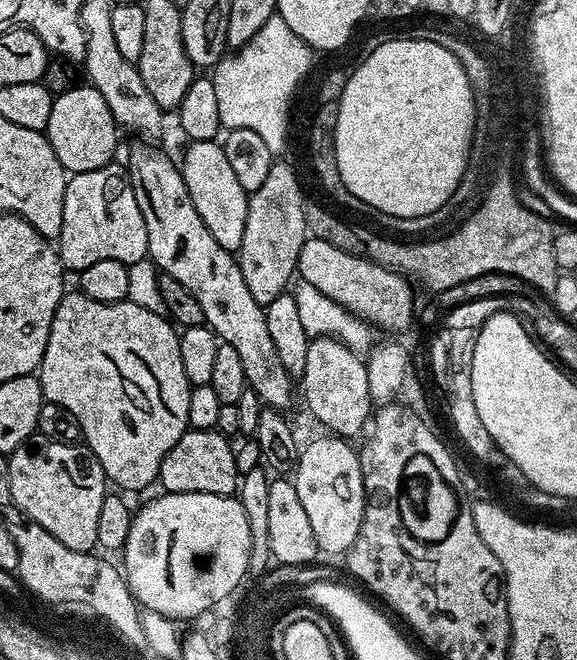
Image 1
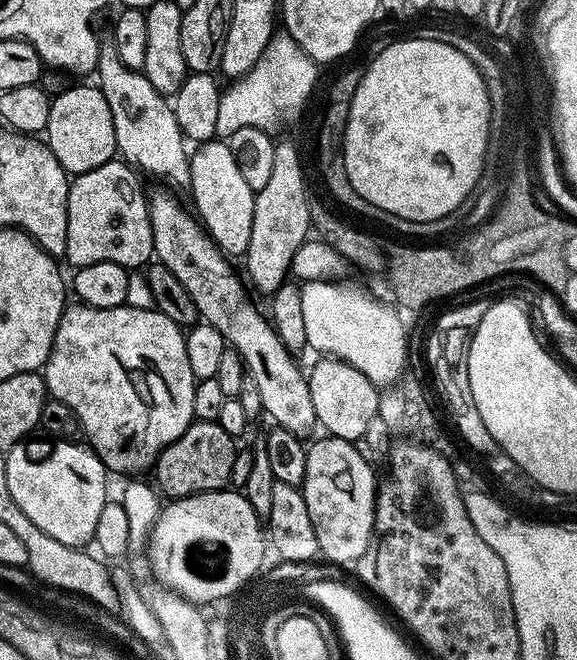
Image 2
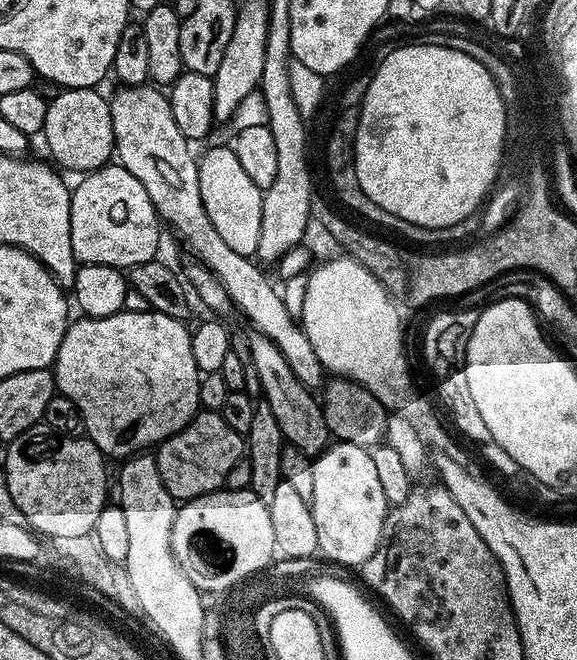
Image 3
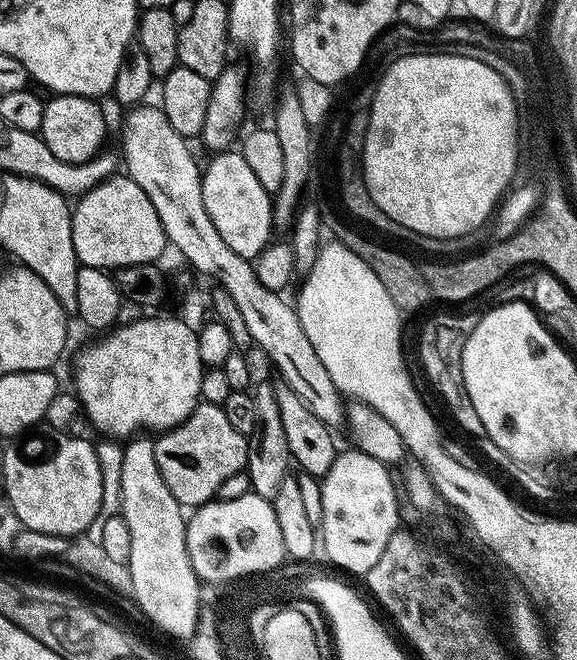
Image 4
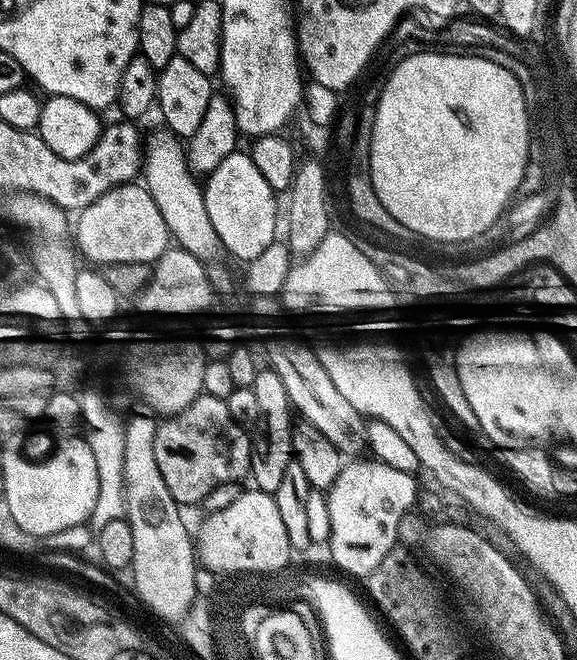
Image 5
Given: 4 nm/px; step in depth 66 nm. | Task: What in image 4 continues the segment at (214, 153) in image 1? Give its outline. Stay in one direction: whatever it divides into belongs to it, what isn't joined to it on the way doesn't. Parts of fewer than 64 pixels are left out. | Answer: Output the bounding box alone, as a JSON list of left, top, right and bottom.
[202,150,273,261]

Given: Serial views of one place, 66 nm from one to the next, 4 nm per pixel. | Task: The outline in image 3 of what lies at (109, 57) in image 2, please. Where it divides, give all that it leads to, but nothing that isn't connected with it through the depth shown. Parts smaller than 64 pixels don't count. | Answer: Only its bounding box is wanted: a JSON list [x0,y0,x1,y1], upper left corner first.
[110,86,326,390]

